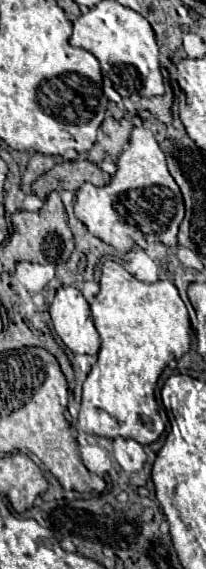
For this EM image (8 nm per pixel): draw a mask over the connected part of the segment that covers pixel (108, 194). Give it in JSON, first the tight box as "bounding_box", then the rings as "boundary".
{"bounding_box":[74,130,184,254],"boundary":[[[132,130],[130,148],[120,154],[118,170],[112,176],[110,184],[98,188],[86,182],[80,186],[80,190],[76,192],[74,214],[96,238],[114,246],[122,254],[126,254],[144,234],[156,234],[158,240],[166,246],[178,244],[176,234],[184,218],[184,202],[178,184],[166,168],[166,156],[150,130]]]}

